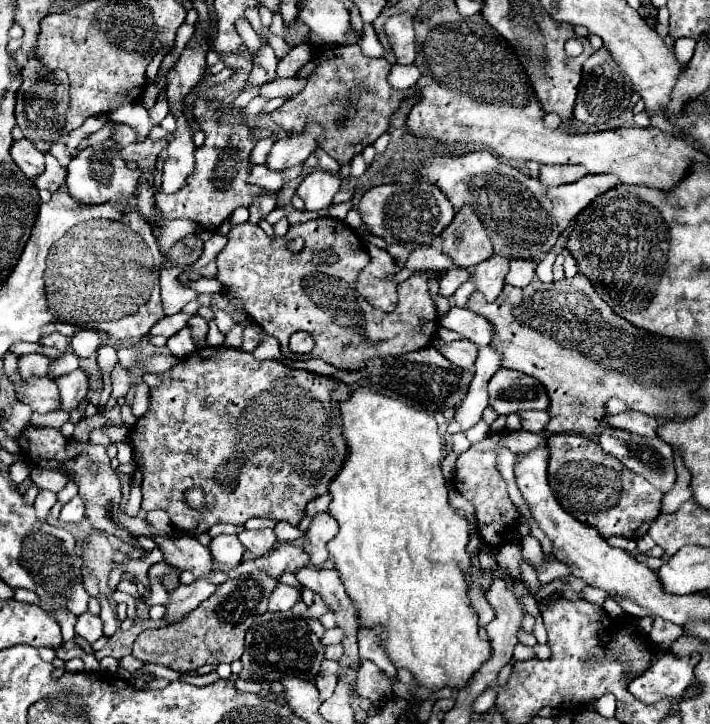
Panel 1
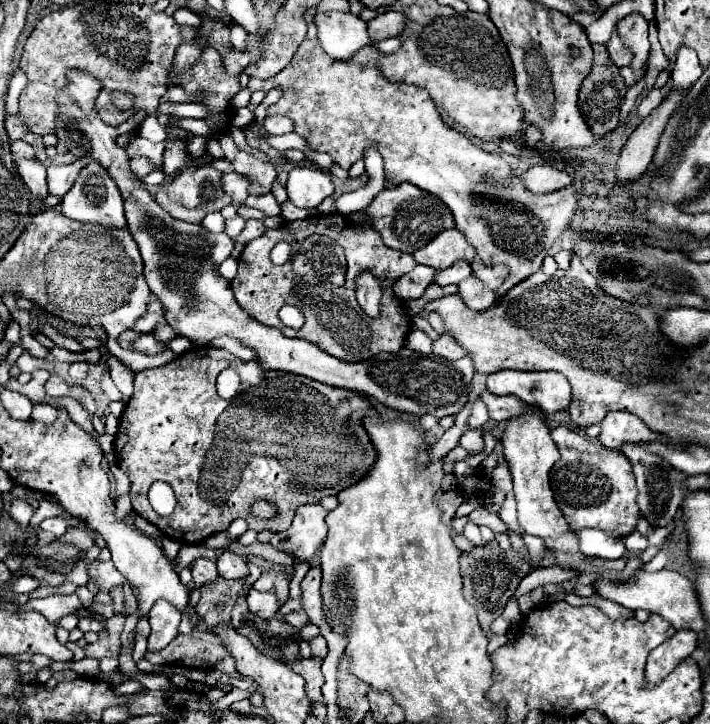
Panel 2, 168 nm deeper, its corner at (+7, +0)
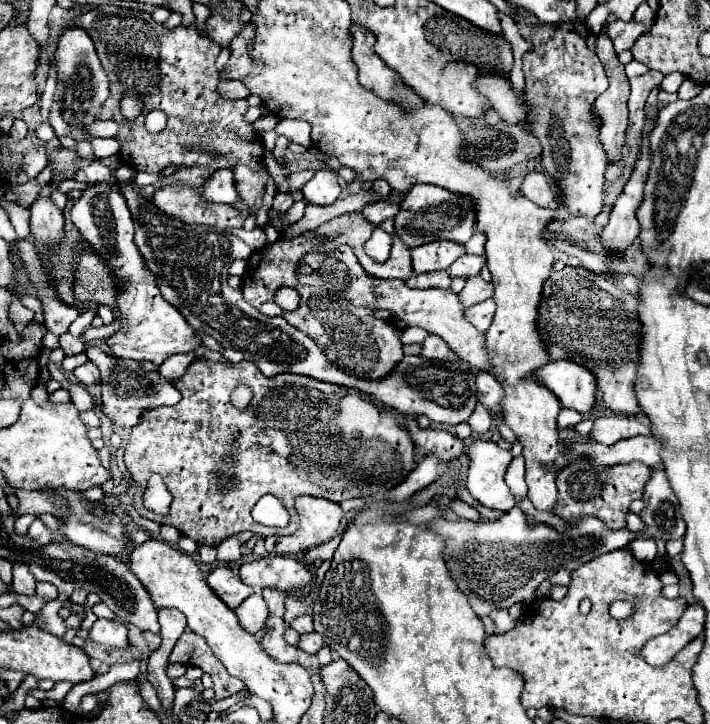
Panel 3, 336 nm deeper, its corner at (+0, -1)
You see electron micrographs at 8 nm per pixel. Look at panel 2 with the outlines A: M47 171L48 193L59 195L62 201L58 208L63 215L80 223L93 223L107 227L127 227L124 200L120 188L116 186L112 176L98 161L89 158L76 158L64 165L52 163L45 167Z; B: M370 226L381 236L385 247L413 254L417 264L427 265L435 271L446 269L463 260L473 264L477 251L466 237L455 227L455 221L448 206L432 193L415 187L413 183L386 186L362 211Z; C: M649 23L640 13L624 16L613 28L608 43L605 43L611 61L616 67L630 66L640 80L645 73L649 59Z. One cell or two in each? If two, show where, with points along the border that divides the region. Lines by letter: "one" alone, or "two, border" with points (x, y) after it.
A: two, border (90, 159), (77, 173), (71, 187), (62, 197)
B: two, border (454, 227), (442, 230), (413, 254)
C: two, border (617, 26), (620, 37), (632, 52), (633, 57), (628, 65)

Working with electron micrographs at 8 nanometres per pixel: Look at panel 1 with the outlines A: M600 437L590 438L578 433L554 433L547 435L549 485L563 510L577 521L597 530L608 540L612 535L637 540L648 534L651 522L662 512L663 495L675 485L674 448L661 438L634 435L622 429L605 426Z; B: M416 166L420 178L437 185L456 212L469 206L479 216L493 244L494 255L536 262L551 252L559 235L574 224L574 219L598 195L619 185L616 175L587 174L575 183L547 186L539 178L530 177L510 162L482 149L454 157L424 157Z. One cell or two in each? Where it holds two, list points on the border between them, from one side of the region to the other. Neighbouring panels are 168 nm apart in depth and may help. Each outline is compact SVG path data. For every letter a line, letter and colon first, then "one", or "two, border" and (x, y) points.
A: two, border (597, 439), (599, 445), (606, 452), (612, 454), (629, 469), (646, 478), (663, 494)
B: one

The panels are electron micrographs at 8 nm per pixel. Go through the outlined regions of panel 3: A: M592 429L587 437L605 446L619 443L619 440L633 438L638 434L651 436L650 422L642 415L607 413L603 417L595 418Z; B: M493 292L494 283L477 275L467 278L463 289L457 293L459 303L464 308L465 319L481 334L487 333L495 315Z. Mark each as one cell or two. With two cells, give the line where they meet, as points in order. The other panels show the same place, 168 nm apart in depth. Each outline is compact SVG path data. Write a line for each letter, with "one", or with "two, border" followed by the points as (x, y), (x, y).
A: one
B: two, border (492, 297), (483, 299), (479, 303), (474, 303), (464, 309)

